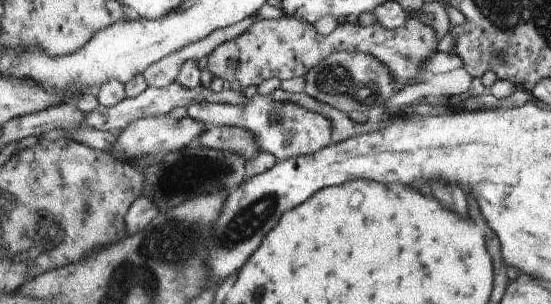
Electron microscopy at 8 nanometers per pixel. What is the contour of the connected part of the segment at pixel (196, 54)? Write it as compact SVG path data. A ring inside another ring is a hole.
M246 18L244 22L240 22L236 26L230 26L230 28L224 28L224 30L214 32L206 40L202 40L198 44L192 44L192 46L184 48L182 52L176 52L176 54L166 56L166 60L156 62L152 68L148 68L144 72L146 82L150 84L150 88L168 88L168 86L172 86L178 80L178 76L182 76L182 68L184 68L184 64L188 60L202 60L204 56L208 56L210 52L216 52L226 42L232 42L232 40L240 38L256 22L258 20L254 20L254 18Z

